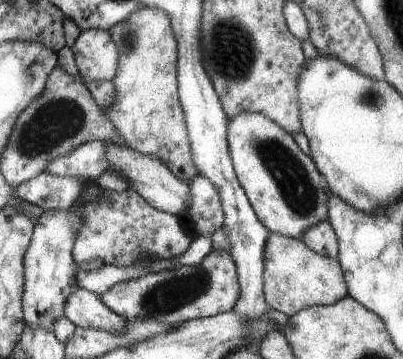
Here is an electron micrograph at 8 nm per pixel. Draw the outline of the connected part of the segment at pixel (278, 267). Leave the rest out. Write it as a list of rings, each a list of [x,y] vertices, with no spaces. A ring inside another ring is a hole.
[[[273,232],[269,234],[269,237],[266,245],[263,280],[266,303],[272,310],[285,313],[291,318],[307,307],[333,305],[349,295],[350,290],[338,259],[315,253],[301,240]]]

